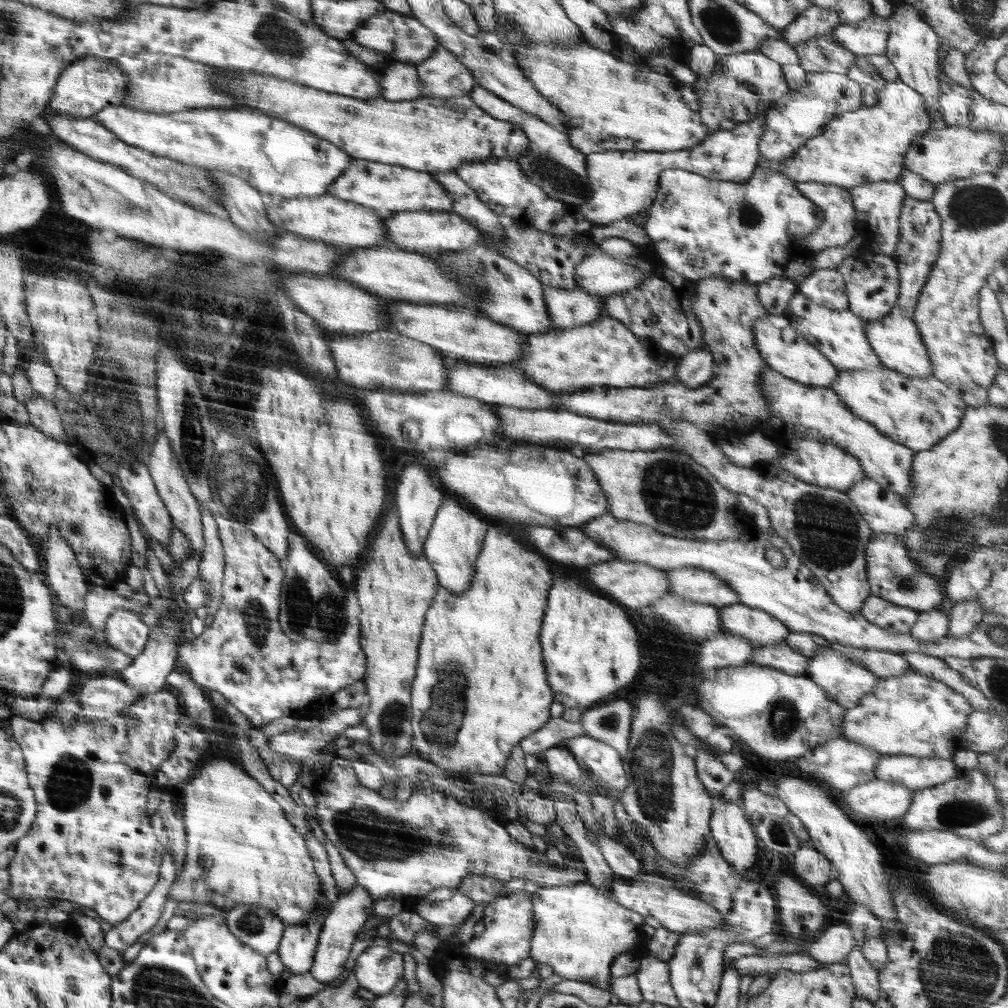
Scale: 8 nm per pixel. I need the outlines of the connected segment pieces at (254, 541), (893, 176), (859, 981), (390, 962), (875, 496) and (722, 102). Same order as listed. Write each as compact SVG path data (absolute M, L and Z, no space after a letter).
M226 513L215 517L215 521L225 560L220 608L214 614L212 624L206 626L202 634L193 640L186 639L184 634L180 636L174 669L186 669L197 685L224 695L232 706L248 717L252 728L268 725L284 716L296 719L315 717L333 702L338 691L351 688L366 674L366 655L360 645L359 617L350 617L342 632L328 641L294 641L288 638L278 620L279 594L285 575L280 559L266 549L246 526L231 519Z
M896 79L884 86L884 90L878 94L878 100L874 106L862 106L858 110L838 114L837 118L824 126L822 134L810 138L794 154L794 158L790 158L786 162L768 162L768 160L760 157L756 169L760 167L770 169L770 171L778 171L778 173L784 173L784 175L788 175L790 179L797 182L822 182L841 186L845 189L860 186L866 184L866 182L896 182L901 178L904 154L910 148L912 141L928 129L930 129L930 117L926 113L924 97L900 79Z
M854 946L848 953L846 963L850 968L852 982L856 995L876 1003L881 996L878 970L864 957L860 948Z
M369 946L357 957L354 973L359 986L374 996L390 994L404 976L402 953L388 946Z
M866 477L850 486L846 495L852 499L874 536L886 533L902 535L906 530L914 530L915 517L910 509L906 509L904 497L881 487L871 478Z
M759 50L724 55L722 61L716 60L716 69L712 71L712 75L697 79L693 87L700 102L699 115L702 123L707 125L712 133L732 130L750 117L765 113L790 91L781 64Z

